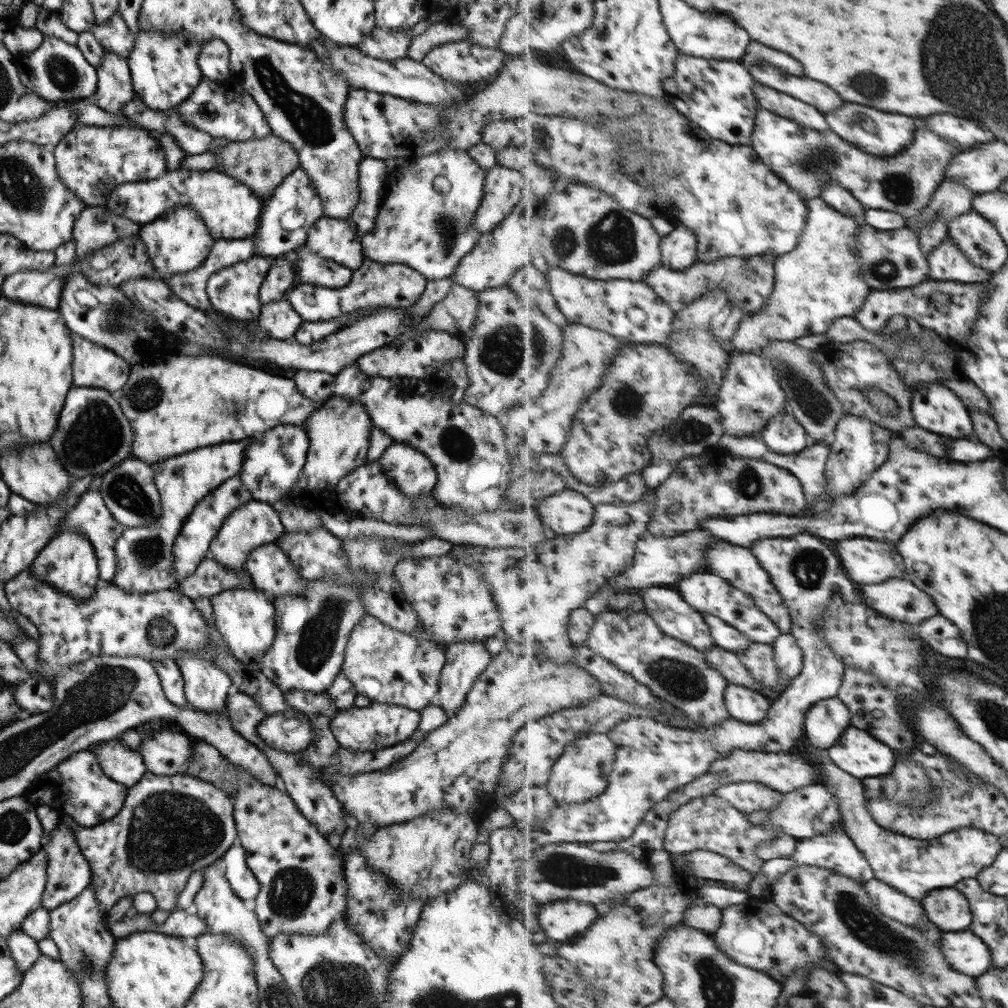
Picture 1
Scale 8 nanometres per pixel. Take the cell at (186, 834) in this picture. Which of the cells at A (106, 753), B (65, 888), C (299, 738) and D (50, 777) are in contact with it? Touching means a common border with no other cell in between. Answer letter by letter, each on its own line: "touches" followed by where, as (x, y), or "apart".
A: touches (138, 779)
B: touches (73, 840)
C: apart
D: touches (100, 821)

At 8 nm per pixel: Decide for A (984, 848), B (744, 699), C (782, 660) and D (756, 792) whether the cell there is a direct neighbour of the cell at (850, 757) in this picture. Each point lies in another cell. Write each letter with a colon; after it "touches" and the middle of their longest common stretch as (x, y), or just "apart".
A: touches (841, 767)
B: apart
C: apart
D: apart

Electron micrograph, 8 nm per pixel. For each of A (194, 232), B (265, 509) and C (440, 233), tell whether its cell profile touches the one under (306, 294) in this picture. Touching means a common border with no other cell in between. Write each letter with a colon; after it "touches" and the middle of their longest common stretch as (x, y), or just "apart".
A: apart
B: apart
C: touches (398, 264)

